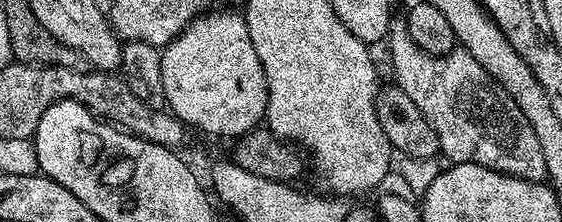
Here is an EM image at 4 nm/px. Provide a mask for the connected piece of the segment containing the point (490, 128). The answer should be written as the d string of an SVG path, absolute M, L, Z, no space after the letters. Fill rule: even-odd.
M393 18L392 24L388 27L386 48L388 55L392 58L392 71L396 74L395 86L401 87L422 109L422 117L434 129L434 133L440 142L440 150L443 158L452 163L473 163L488 167L492 171L500 171L503 175L513 175L515 179L530 179L533 181L543 180L546 176L546 157L542 157L542 145L538 145L538 137L534 137L534 129L530 129L530 121L514 105L514 101L503 89L470 57L470 53L463 49L454 49L445 55L431 55L418 45L410 37L403 18Z

